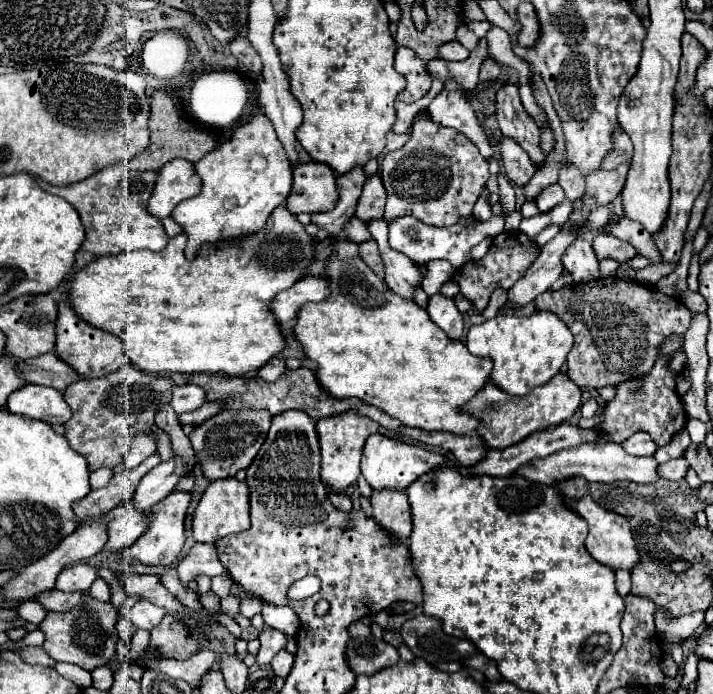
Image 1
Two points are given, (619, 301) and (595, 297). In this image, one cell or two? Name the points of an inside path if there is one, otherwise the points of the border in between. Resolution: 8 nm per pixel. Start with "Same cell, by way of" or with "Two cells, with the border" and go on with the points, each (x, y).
Same cell, by way of (607, 295)

